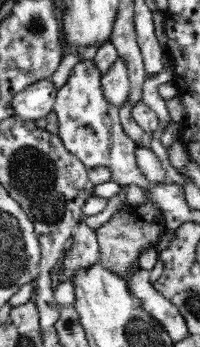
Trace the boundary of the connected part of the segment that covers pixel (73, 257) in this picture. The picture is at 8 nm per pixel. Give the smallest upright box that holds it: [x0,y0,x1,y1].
[61,222,100,281]

